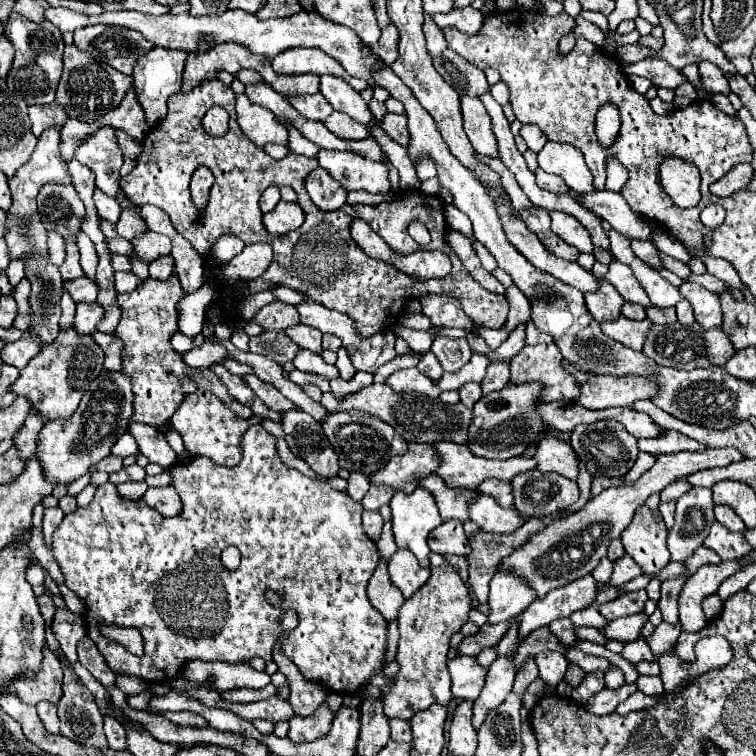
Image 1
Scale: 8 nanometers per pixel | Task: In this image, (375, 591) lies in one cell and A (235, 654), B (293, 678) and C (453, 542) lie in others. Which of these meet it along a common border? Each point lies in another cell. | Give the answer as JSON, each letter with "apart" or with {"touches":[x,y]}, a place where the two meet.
{"A":{"touches":[369,599]},"B":"apart","C":"apart"}

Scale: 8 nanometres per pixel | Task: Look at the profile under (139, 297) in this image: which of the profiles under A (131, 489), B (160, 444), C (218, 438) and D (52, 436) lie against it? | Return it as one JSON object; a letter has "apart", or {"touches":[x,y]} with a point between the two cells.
{"A":"apart","B":{"touches":[144,423]},"C":{"touches":[176,410]},"D":{"touches":[132,394]}}

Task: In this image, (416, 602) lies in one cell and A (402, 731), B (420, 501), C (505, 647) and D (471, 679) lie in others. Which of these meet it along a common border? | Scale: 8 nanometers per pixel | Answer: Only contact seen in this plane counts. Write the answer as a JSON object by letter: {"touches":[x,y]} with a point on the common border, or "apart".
{"A":{"touches":[399,718]},"B":{"touches":[429,559]},"C":"apart","D":{"touches":[450,679]}}

